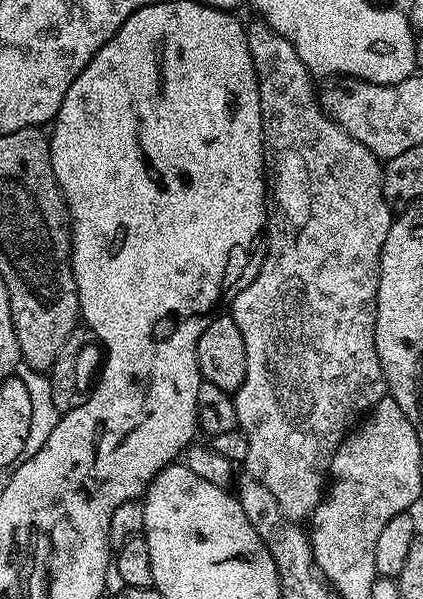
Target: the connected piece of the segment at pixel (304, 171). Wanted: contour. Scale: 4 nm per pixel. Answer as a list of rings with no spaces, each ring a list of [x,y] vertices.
[[[254,19],[254,22],[252,22],[252,23],[251,23],[251,25],[249,25],[249,24],[247,24],[247,25],[246,25],[246,26],[245,26],[245,30],[246,30],[246,38],[247,38],[247,39],[248,39],[248,51],[249,51],[249,52],[250,52],[250,54],[251,54],[251,55],[252,55],[252,63],[253,63],[253,64],[254,64],[254,70],[255,70],[255,71],[256,71],[256,75],[257,75],[257,76],[258,76],[258,90],[259,90],[259,91],[260,91],[260,111],[261,111],[261,112],[262,112],[262,153],[263,153],[263,155],[264,155],[264,156],[265,156],[265,157],[266,157],[266,179],[267,179],[267,182],[268,182],[268,236],[267,236],[267,237],[266,237],[266,258],[265,258],[265,259],[263,259],[263,260],[262,260],[262,266],[261,266],[261,267],[260,267],[260,271],[259,271],[259,272],[258,272],[258,274],[257,274],[257,275],[256,275],[256,279],[252,279],[252,283],[251,283],[251,284],[250,284],[250,285],[249,285],[249,286],[248,286],[248,287],[244,287],[244,291],[240,291],[240,292],[239,292],[239,293],[238,293],[238,294],[236,294],[236,296],[234,296],[234,297],[233,297],[233,299],[232,299],[232,306],[233,306],[233,305],[234,305],[234,310],[232,310],[232,316],[233,316],[233,319],[234,319],[234,322],[235,322],[235,323],[236,323],[236,327],[240,327],[240,335],[244,335],[244,355],[245,355],[245,356],[246,356],[246,374],[245,374],[245,375],[244,375],[244,383],[243,383],[243,384],[242,384],[242,385],[241,385],[241,386],[240,386],[240,387],[239,387],[239,389],[238,389],[238,390],[236,390],[236,392],[235,392],[235,393],[234,393],[234,394],[233,394],[233,397],[232,397],[232,413],[233,413],[233,416],[234,416],[234,417],[235,417],[235,418],[236,418],[236,425],[237,425],[237,428],[238,428],[238,429],[240,429],[240,430],[241,430],[241,431],[242,431],[242,433],[243,433],[243,435],[244,435],[244,436],[246,436],[246,437],[247,437],[247,443],[248,443],[248,455],[247,455],[247,459],[246,459],[246,461],[245,461],[245,462],[244,462],[244,465],[245,465],[245,468],[250,468],[250,469],[247,469],[247,470],[248,470],[248,473],[249,473],[249,476],[251,476],[251,477],[255,477],[255,479],[257,479],[257,480],[258,480],[258,481],[259,481],[259,482],[260,482],[260,483],[264,483],[264,487],[268,487],[268,491],[272,491],[272,495],[276,495],[276,503],[280,503],[280,507],[281,507],[281,508],[282,508],[282,510],[283,510],[283,511],[284,511],[284,515],[288,515],[288,516],[289,516],[289,517],[292,517],[292,518],[295,518],[295,519],[306,519],[306,518],[309,518],[309,516],[310,516],[310,514],[311,514],[311,513],[313,513],[313,511],[314,511],[314,509],[315,509],[315,508],[316,508],[316,507],[317,507],[317,505],[319,505],[319,504],[320,504],[320,502],[321,502],[321,501],[322,501],[322,498],[323,498],[323,496],[324,496],[324,490],[325,490],[325,489],[326,489],[326,488],[327,488],[327,485],[328,485],[328,474],[329,474],[329,472],[330,472],[330,464],[331,464],[331,463],[332,463],[332,459],[333,459],[333,458],[334,458],[334,456],[335,456],[335,455],[336,455],[336,451],[337,451],[337,450],[338,450],[338,448],[339,448],[339,447],[340,447],[340,443],[341,443],[341,442],[342,442],[342,441],[343,441],[343,440],[344,440],[344,438],[345,438],[345,437],[346,437],[346,435],[347,435],[347,433],[349,433],[349,432],[350,432],[350,430],[351,430],[351,429],[353,429],[353,428],[355,428],[355,426],[357,426],[357,425],[358,425],[358,424],[359,424],[359,422],[361,422],[361,420],[362,420],[362,418],[363,418],[363,417],[365,417],[365,416],[366,416],[366,414],[367,414],[367,413],[369,413],[369,412],[370,412],[370,410],[371,410],[371,409],[373,409],[373,408],[374,408],[374,405],[375,405],[375,404],[376,404],[376,402],[377,402],[377,401],[379,401],[379,399],[381,399],[381,397],[385,397],[385,396],[387,396],[387,393],[388,393],[388,390],[387,390],[387,388],[386,388],[386,383],[385,383],[385,381],[383,381],[383,379],[382,379],[382,368],[381,368],[381,367],[380,367],[380,359],[379,359],[379,358],[378,358],[378,356],[377,356],[377,355],[376,355],[376,303],[377,303],[377,302],[378,302],[378,280],[379,280],[379,279],[380,279],[380,255],[381,255],[381,254],[382,254],[382,248],[383,248],[383,247],[384,247],[384,239],[388,239],[388,231],[389,231],[389,230],[390,230],[390,223],[391,223],[391,220],[392,220],[392,207],[391,207],[391,206],[390,206],[390,205],[389,205],[389,203],[387,203],[387,202],[386,202],[386,200],[385,200],[385,199],[384,199],[384,187],[383,187],[383,186],[382,186],[382,166],[383,166],[383,162],[382,162],[382,161],[381,161],[381,160],[380,160],[380,159],[379,159],[379,158],[378,158],[378,157],[377,157],[377,156],[376,156],[376,155],[375,155],[375,154],[374,154],[374,153],[373,153],[373,152],[372,152],[372,151],[368,151],[368,147],[364,147],[364,143],[360,143],[360,142],[359,142],[359,141],[357,141],[357,140],[356,140],[356,139],[352,139],[352,135],[348,135],[348,131],[344,131],[344,130],[343,130],[343,129],[341,129],[341,127],[340,127],[340,126],[338,126],[338,123],[337,123],[337,122],[336,122],[336,121],[334,121],[334,120],[332,120],[332,119],[331,119],[331,118],[330,118],[330,116],[328,116],[328,115],[327,115],[327,114],[326,114],[326,112],[325,112],[325,111],[323,111],[323,110],[322,110],[322,106],[321,106],[321,104],[320,104],[320,101],[319,101],[319,98],[318,98],[318,97],[317,97],[317,96],[316,96],[316,89],[315,89],[315,93],[314,93],[314,85],[313,85],[313,83],[312,83],[312,82],[310,82],[310,80],[312,80],[312,74],[311,74],[311,72],[310,72],[310,70],[309,70],[309,69],[307,69],[307,67],[306,67],[306,65],[305,65],[305,63],[304,63],[304,62],[302,62],[302,60],[301,60],[301,59],[300,59],[300,55],[299,55],[299,54],[298,54],[298,53],[297,53],[297,52],[296,52],[296,51],[295,51],[295,50],[294,50],[294,48],[293,48],[293,47],[292,47],[292,43],[291,43],[291,42],[290,42],[290,41],[289,41],[289,40],[288,40],[288,39],[284,39],[284,35],[280,35],[280,34],[279,34],[279,33],[277,33],[277,31],[275,31],[275,29],[272,29],[272,28],[269,28],[269,27],[268,27],[268,26],[267,26],[267,24],[266,24],[266,22],[265,22],[265,21],[263,21],[263,20],[261,20],[261,19]]]

